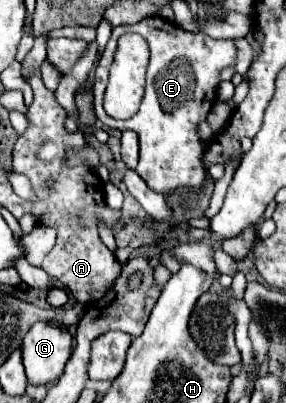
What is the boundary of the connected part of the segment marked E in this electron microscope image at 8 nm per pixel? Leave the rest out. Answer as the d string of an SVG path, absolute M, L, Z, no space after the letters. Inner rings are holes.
M152 16L144 18L132 26L118 26L106 44L106 50L96 68L94 80L94 112L104 126L118 130L134 130L140 138L140 162L136 172L148 184L150 190L160 194L170 194L180 188L190 188L200 192L206 184L206 170L202 164L202 142L198 126L206 120L214 100L216 86L220 84L220 70L236 64L236 44L234 40L214 40L204 32L192 34L176 28L172 22ZM138 32L150 46L150 64L146 72L146 94L136 116L128 120L114 120L102 108L102 96L108 82L110 68L110 42L116 42L122 34Z

